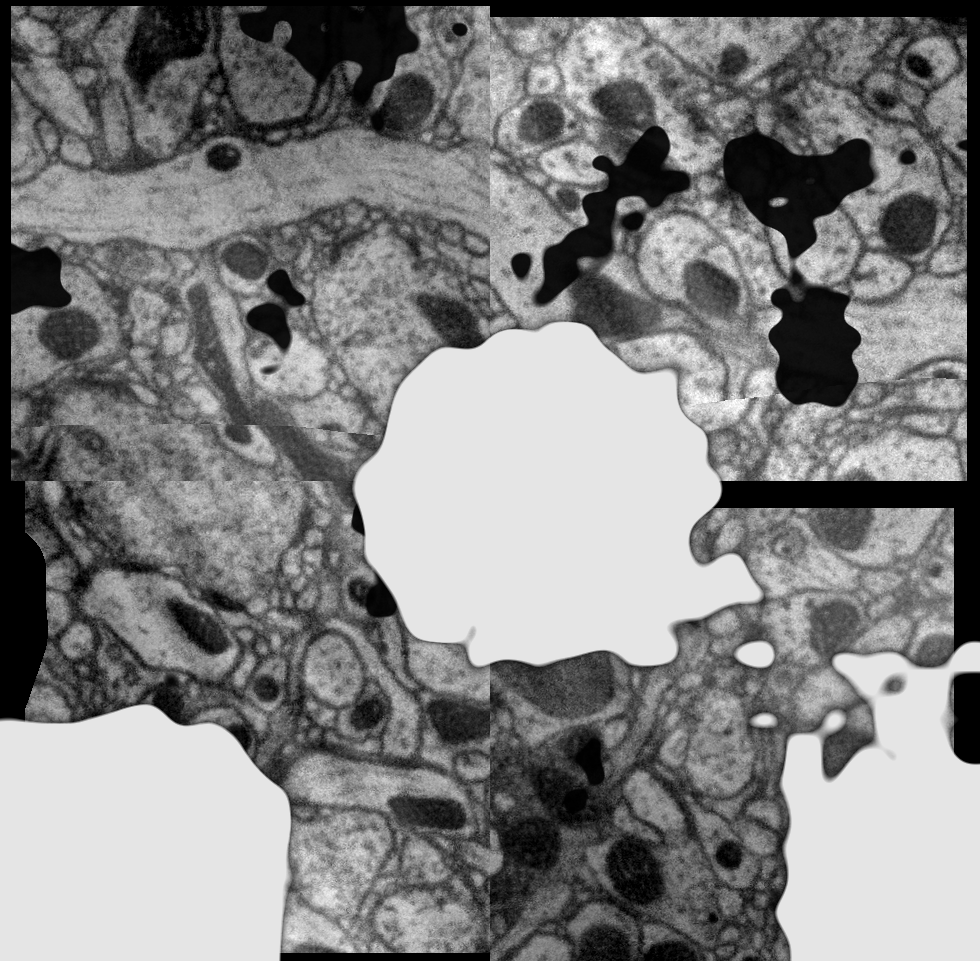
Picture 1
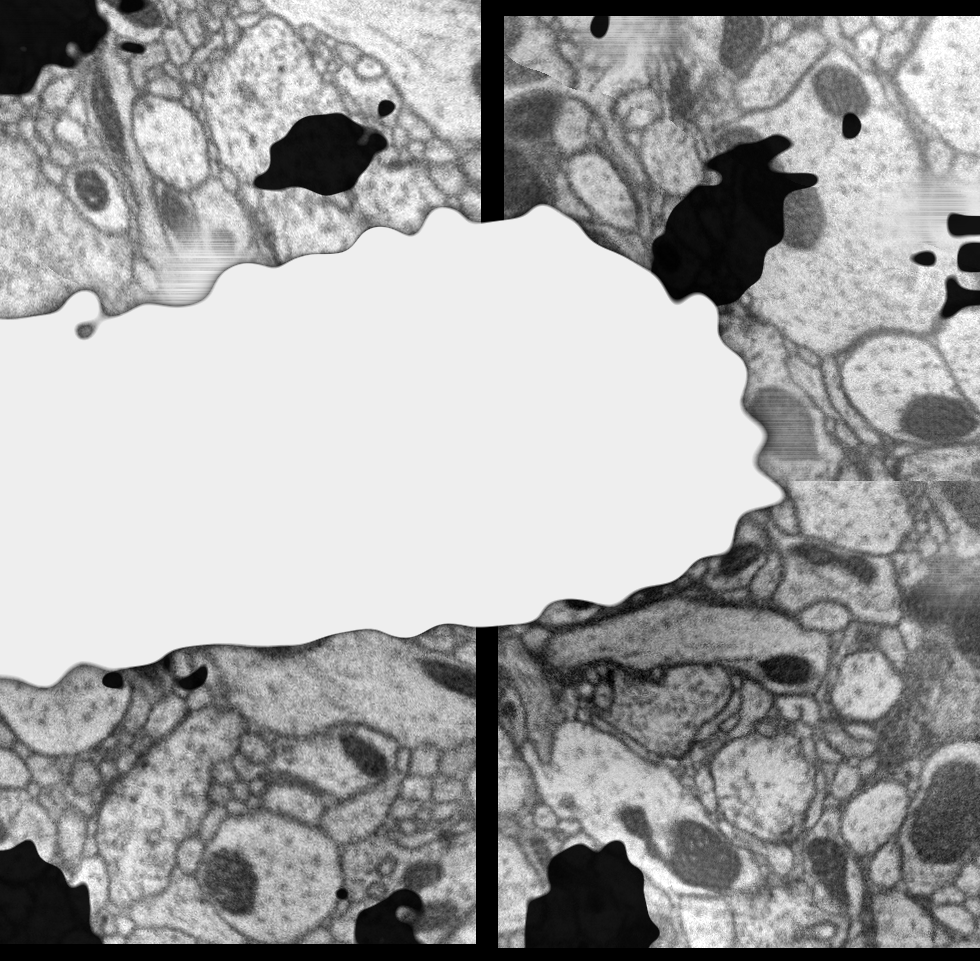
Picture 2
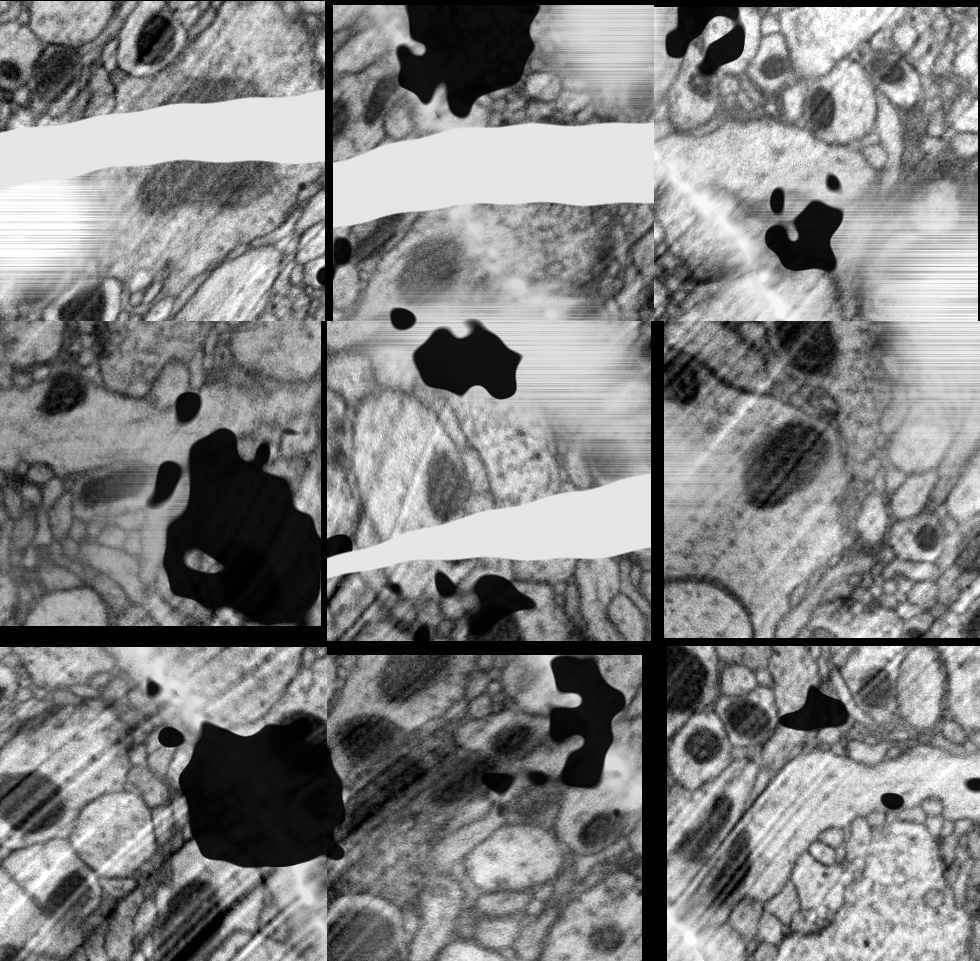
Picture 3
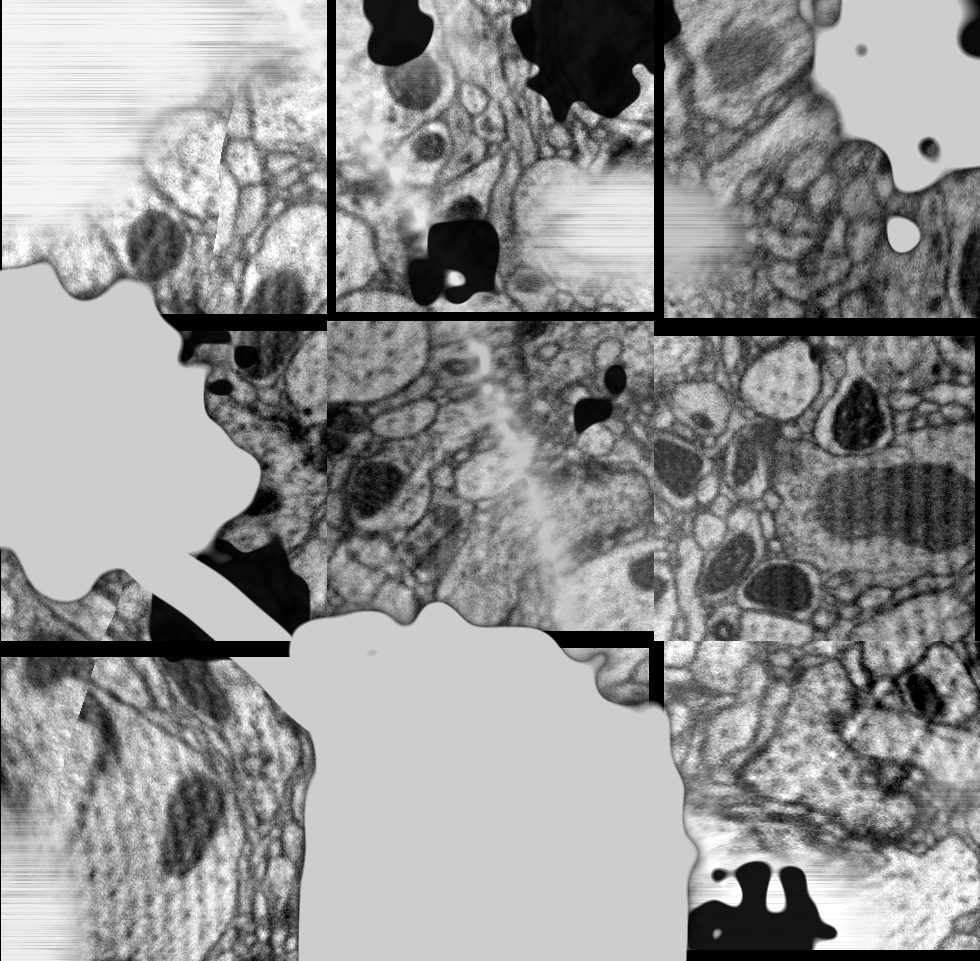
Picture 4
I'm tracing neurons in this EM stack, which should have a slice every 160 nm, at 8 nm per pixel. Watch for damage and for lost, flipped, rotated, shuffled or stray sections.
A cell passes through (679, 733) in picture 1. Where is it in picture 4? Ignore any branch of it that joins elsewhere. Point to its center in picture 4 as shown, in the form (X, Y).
(308, 572)

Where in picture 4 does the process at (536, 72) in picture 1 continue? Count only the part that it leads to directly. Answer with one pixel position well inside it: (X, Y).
(473, 99)

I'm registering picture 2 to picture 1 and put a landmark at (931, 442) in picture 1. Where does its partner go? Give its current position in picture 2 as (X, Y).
(314, 821)

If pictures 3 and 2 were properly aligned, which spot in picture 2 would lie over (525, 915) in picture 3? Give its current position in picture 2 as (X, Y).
(842, 758)

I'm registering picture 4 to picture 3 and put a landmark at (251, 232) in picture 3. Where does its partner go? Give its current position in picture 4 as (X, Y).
(951, 558)

